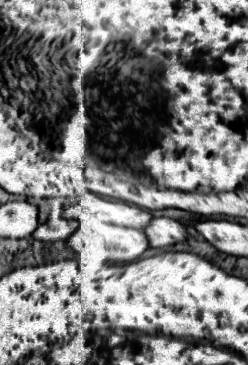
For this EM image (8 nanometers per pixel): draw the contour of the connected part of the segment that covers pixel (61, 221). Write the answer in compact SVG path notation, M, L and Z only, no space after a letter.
M50 218L44 224L40 224L36 228L36 232L32 234L36 240L44 240L44 242L54 242L54 240L68 240L76 230L78 230L78 220L70 218Z

